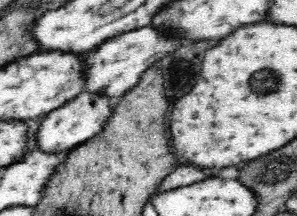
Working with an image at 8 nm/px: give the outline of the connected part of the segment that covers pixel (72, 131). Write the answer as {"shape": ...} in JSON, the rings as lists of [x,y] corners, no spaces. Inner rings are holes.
{"shape":[[[82,92],[65,106],[51,111],[36,130],[38,150],[43,152],[70,151],[100,134],[114,115],[119,98],[100,92]]]}

